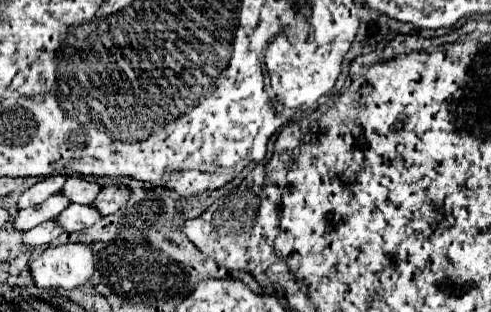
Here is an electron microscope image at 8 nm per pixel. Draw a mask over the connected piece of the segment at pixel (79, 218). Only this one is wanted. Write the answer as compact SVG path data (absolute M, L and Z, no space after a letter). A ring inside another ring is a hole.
M70 205L68 209L64 209L56 221L60 225L64 225L64 231L66 233L76 233L76 231L82 231L94 223L98 223L102 217L100 213L90 205L90 207L80 207L80 205Z

